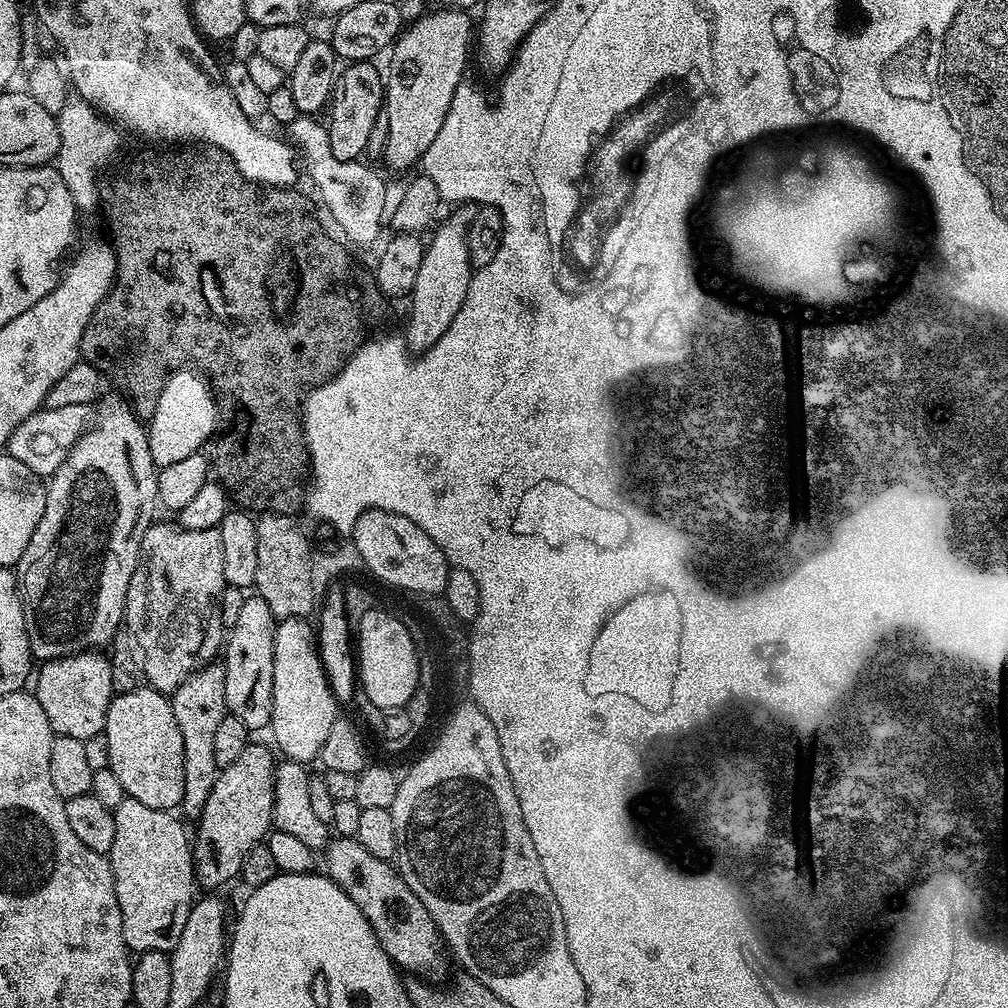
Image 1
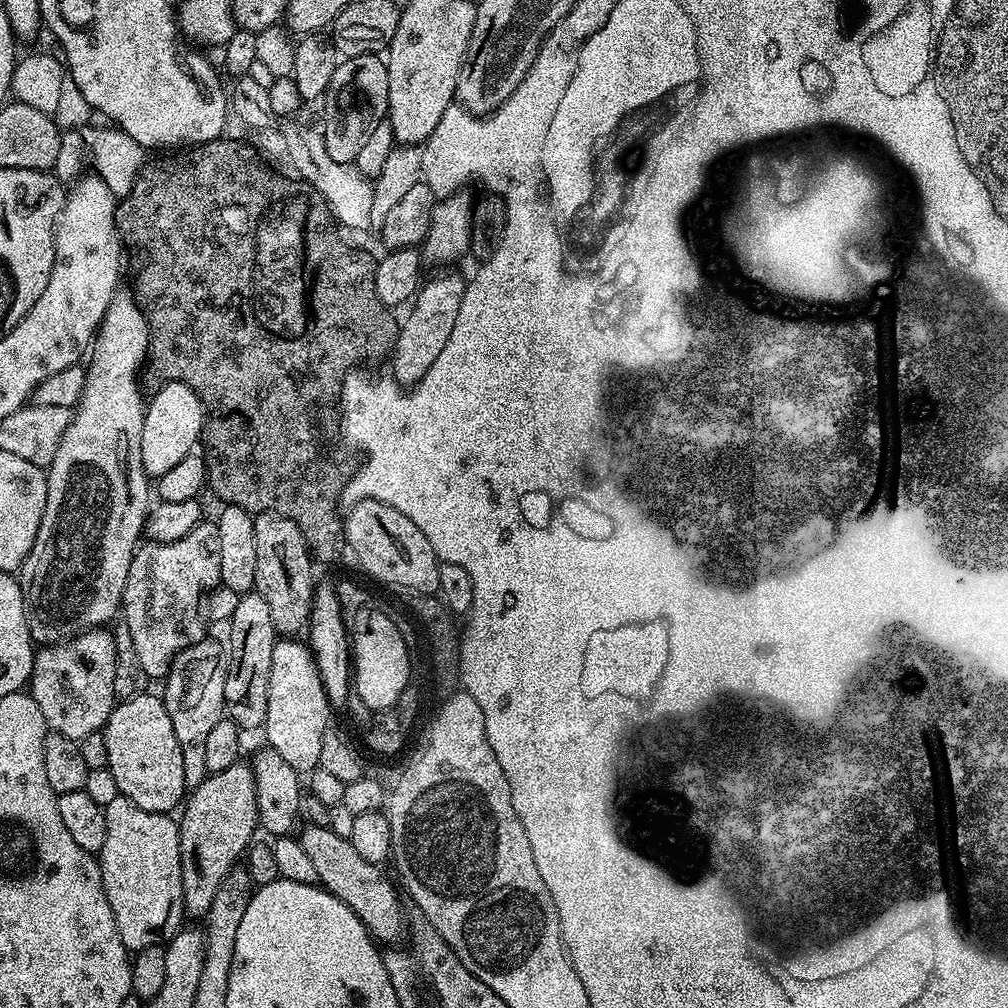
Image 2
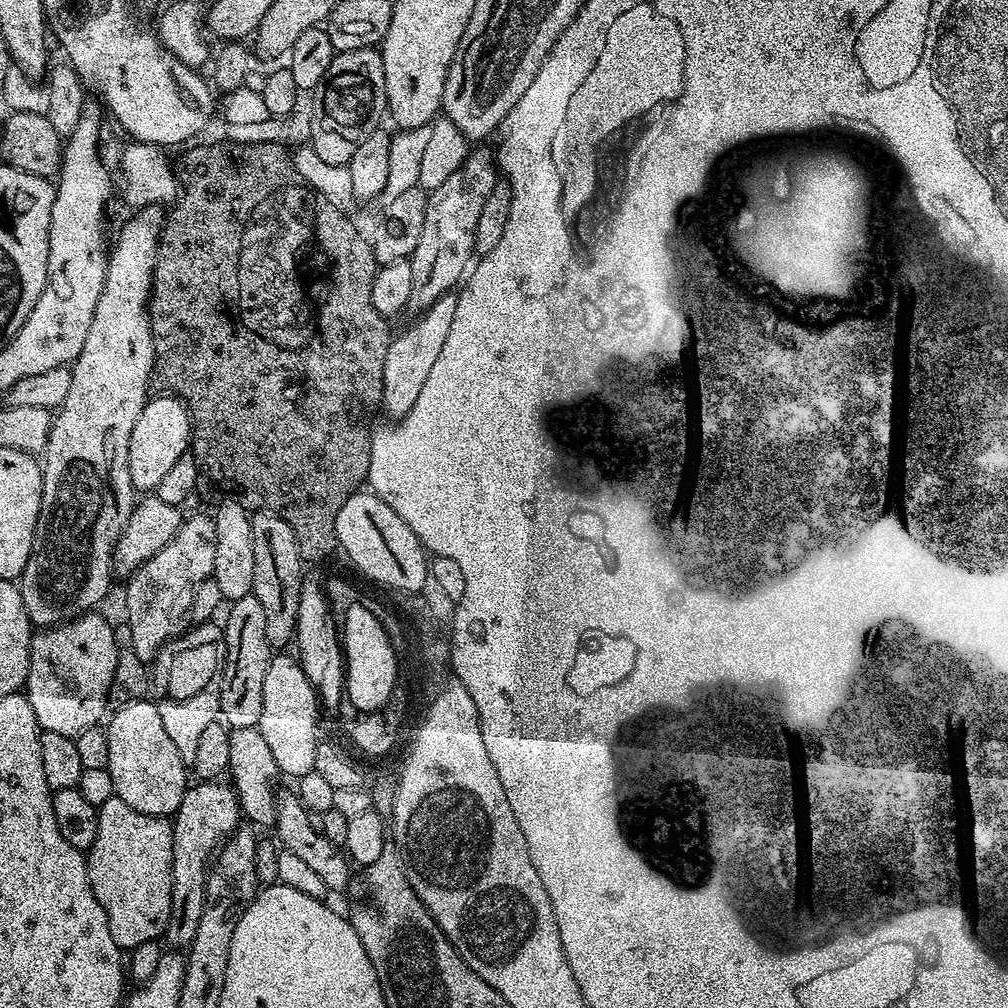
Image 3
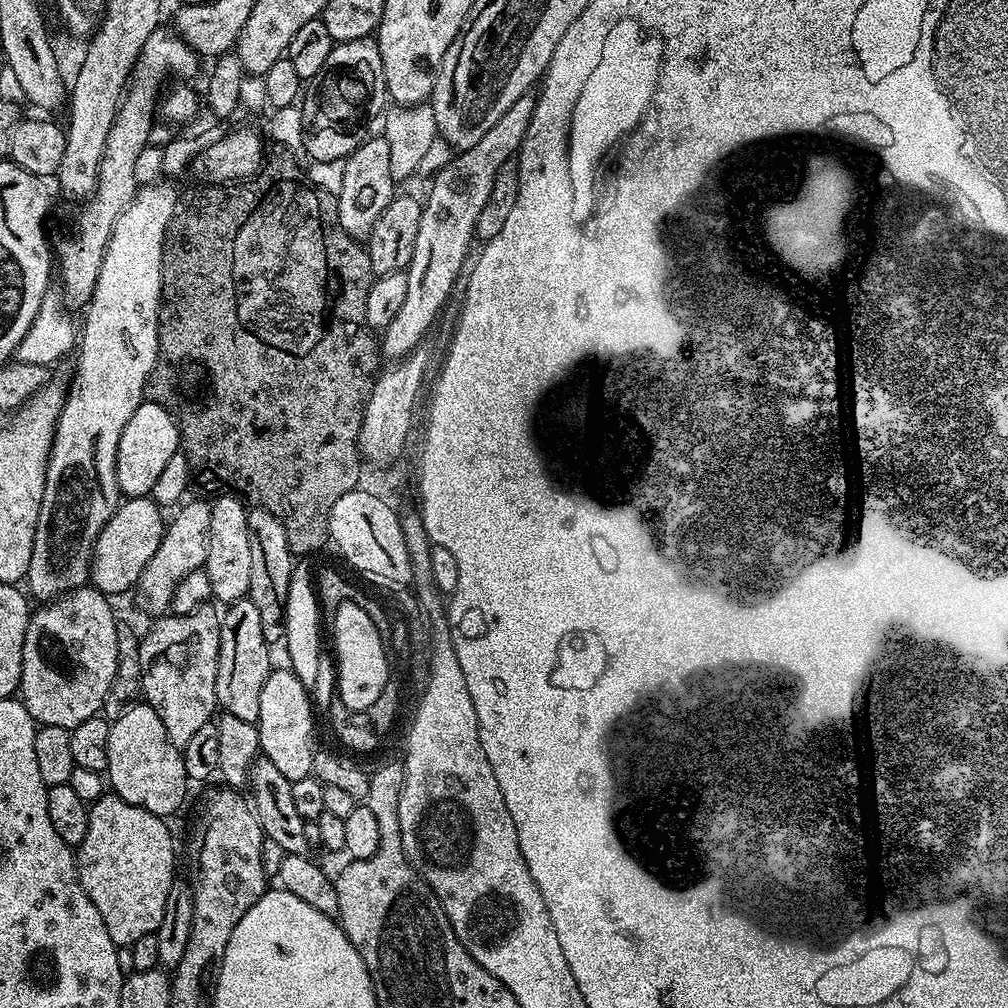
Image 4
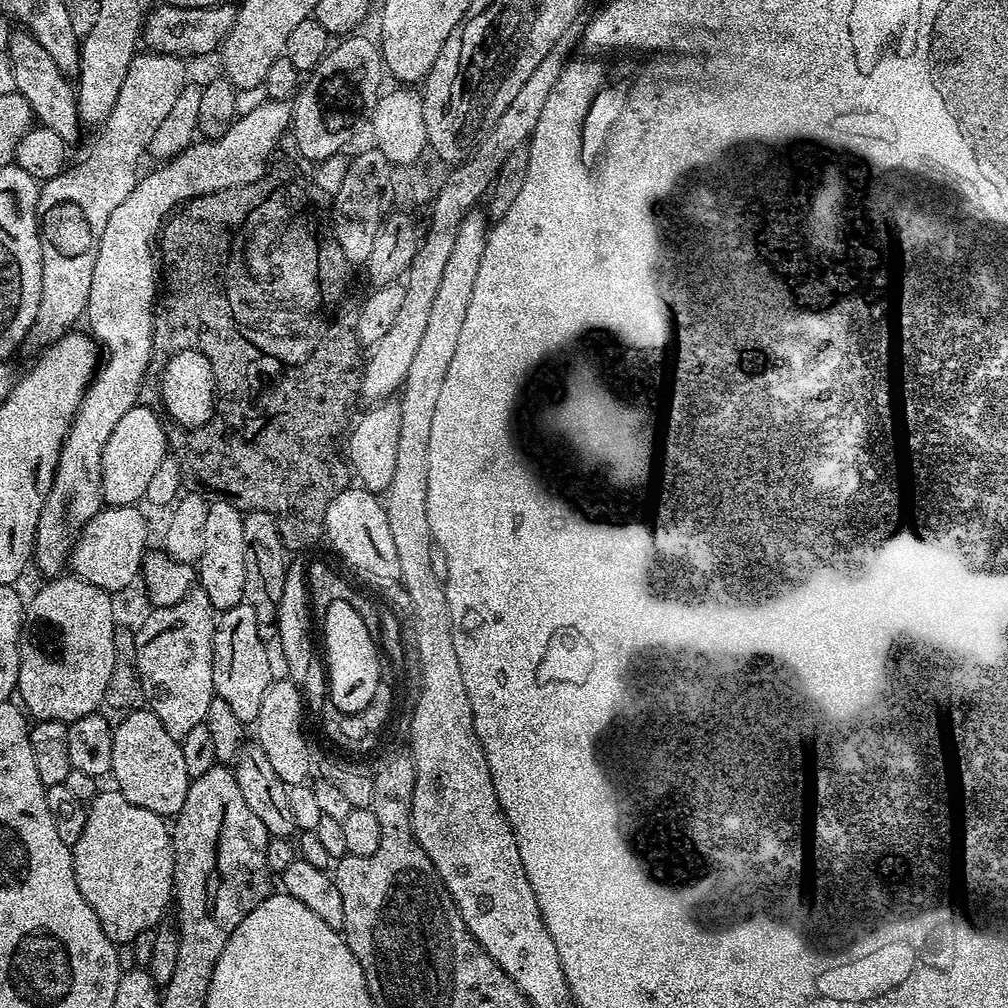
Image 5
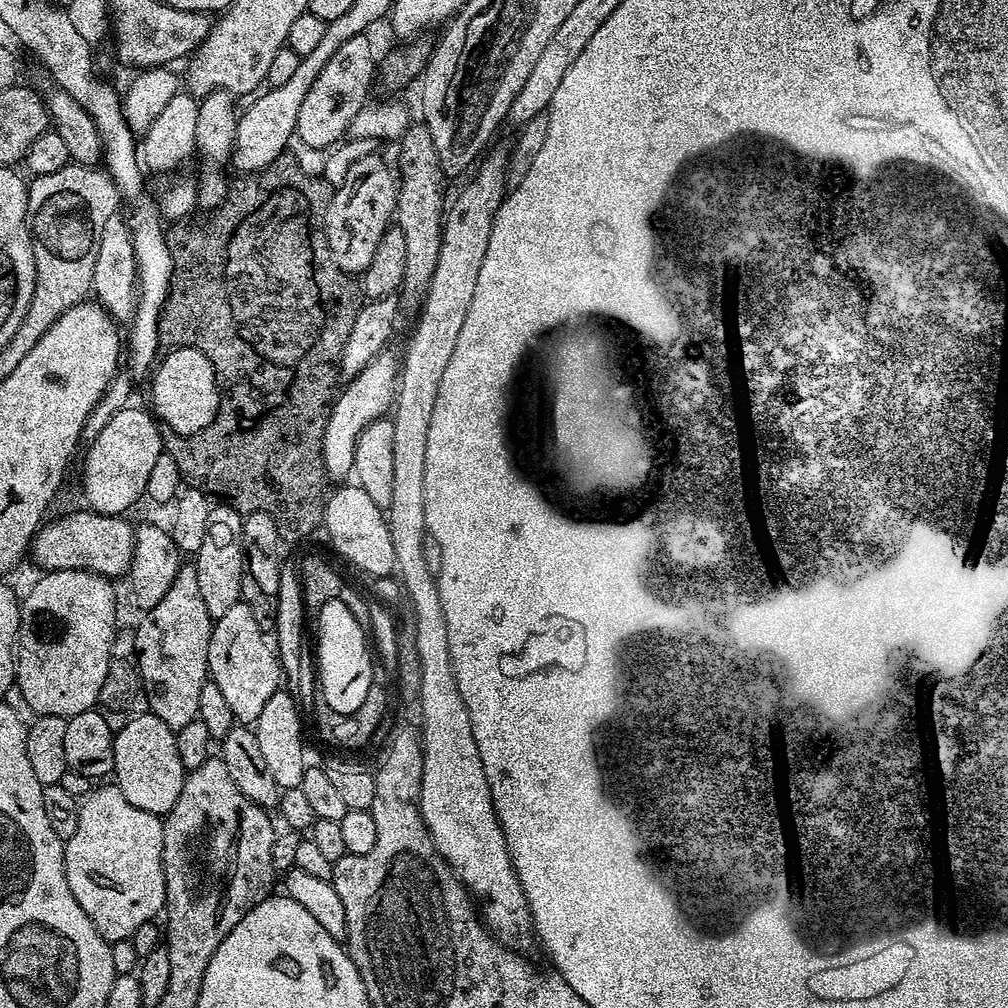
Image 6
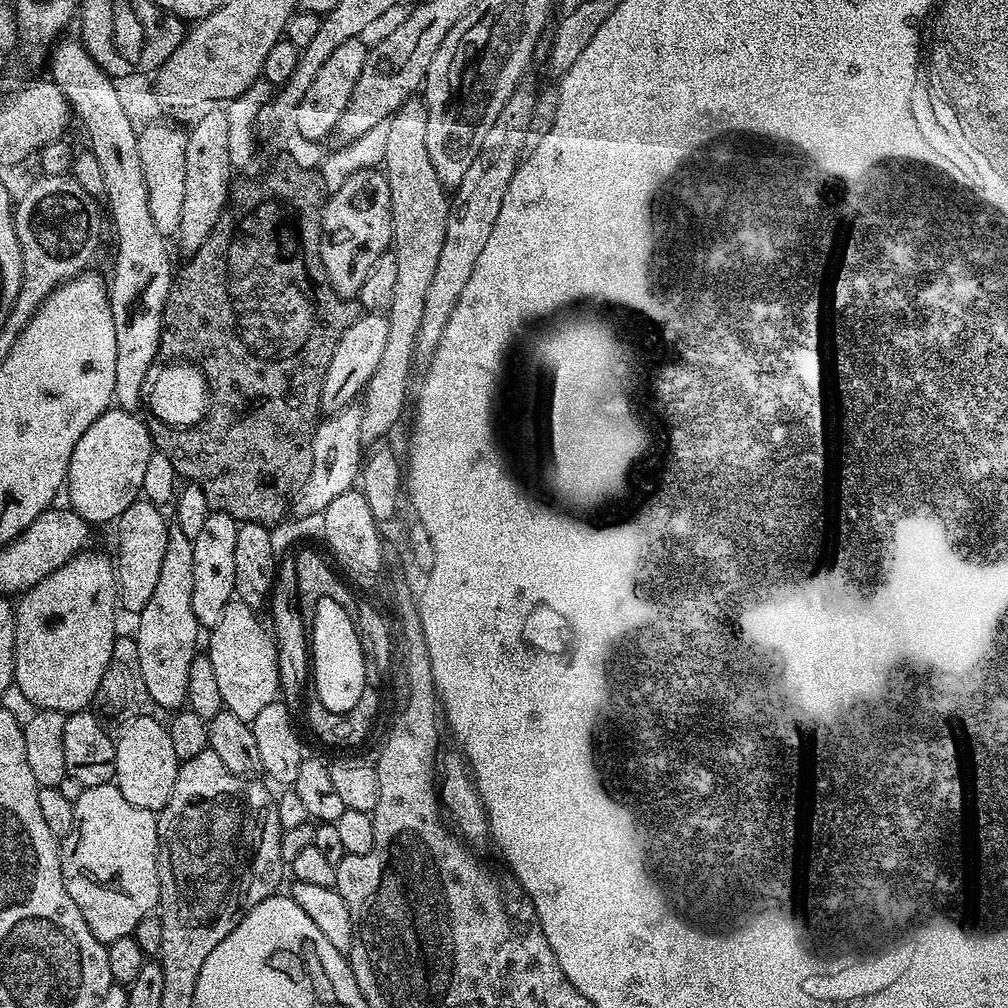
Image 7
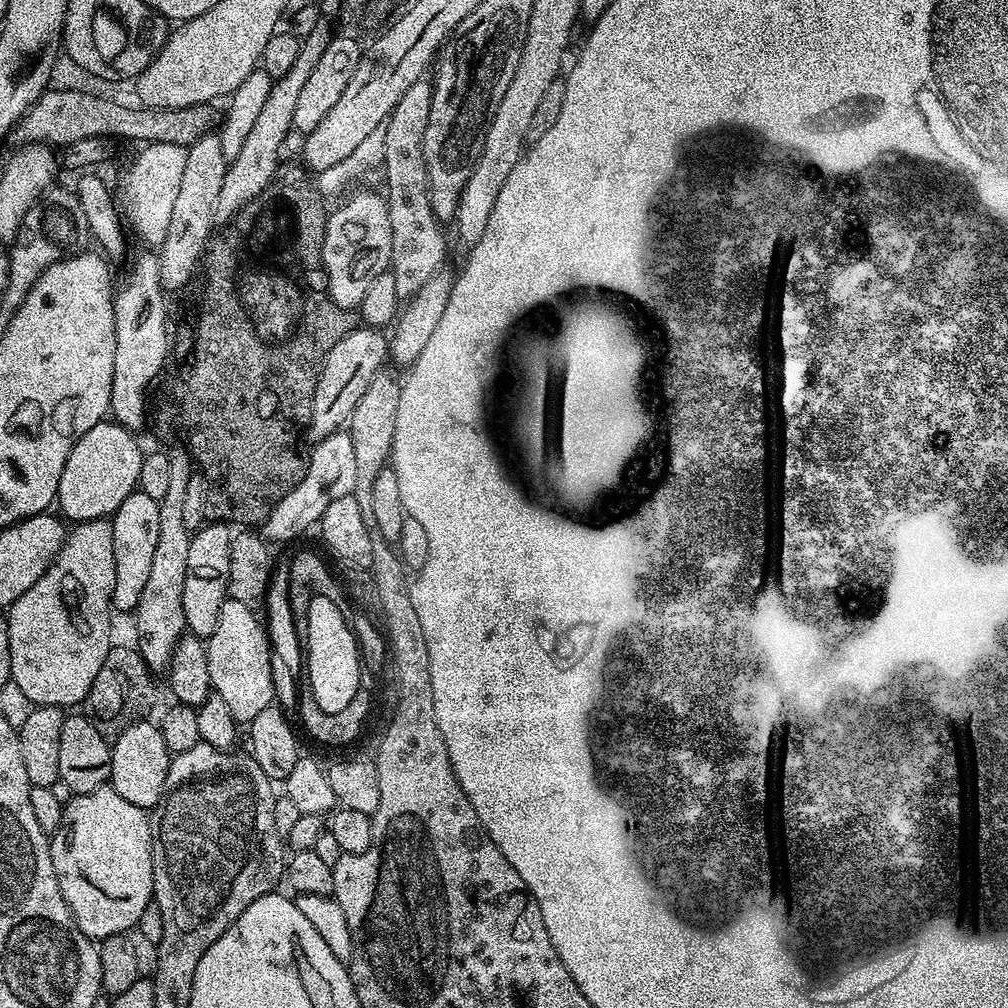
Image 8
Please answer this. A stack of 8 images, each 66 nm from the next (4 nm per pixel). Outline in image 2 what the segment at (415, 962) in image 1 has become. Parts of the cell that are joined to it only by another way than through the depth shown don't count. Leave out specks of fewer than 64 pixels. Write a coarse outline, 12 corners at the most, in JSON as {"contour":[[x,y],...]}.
{"contour":[[331,828],[299,833],[319,883],[377,941],[404,936],[385,869]]}

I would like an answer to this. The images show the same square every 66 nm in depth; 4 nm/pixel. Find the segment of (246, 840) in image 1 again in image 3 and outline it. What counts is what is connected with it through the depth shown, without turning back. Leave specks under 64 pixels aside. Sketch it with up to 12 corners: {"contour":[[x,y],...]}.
{"contour":[[196,782],[172,825],[163,939],[198,934],[208,870],[242,820],[235,787]]}

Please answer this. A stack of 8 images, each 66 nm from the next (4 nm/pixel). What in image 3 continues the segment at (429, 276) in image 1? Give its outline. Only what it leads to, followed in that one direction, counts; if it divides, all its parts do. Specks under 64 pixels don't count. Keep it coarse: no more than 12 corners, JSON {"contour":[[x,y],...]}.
{"contour":[[456,296],[438,298],[393,335],[383,411],[405,416],[454,322]]}

